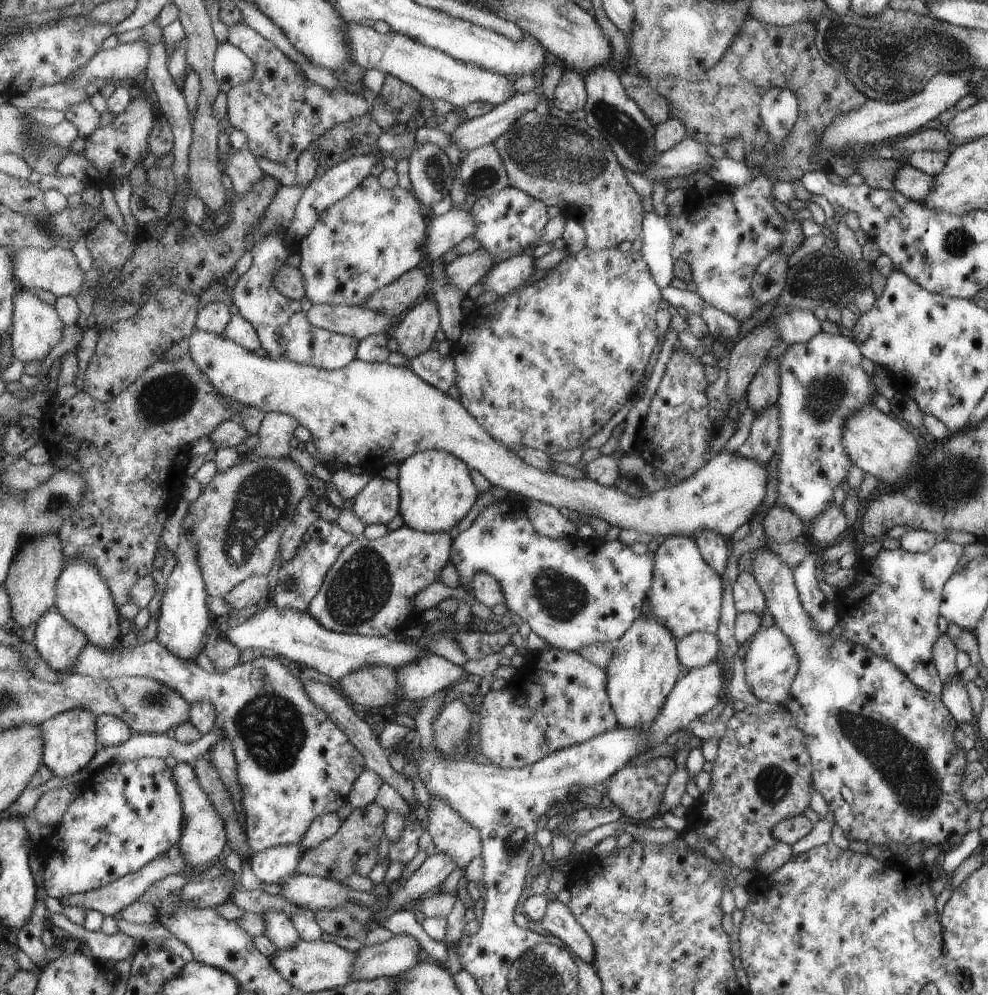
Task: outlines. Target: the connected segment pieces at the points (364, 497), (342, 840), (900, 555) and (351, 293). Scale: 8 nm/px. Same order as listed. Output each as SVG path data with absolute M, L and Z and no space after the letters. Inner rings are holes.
M375 474L355 496L352 510L366 524L384 524L399 514L397 481Z
M375 802L354 809L343 821L335 835L327 838L316 848L302 851L302 856L297 864L297 872L323 879L344 880L354 873L359 858L366 854L367 850L376 849L380 837L385 833L384 819L387 817L387 812L384 807L378 806Z
M945 537L925 553L913 553L899 547L894 550L884 549L871 559L853 559L852 564L856 571L855 583L840 590L834 600L839 611L841 638L862 645L876 656L887 659L896 665L896 668L907 675L917 687L929 693L941 696L943 679L934 662L933 650L938 642L938 616L943 598L943 589L946 582L955 573L958 560L964 554L964 547Z
M369 174L350 194L322 211L307 236L299 240L299 269L305 280L305 296L314 305L364 306L371 295L402 277L408 270L418 267L426 254L425 242L426 220L413 191L402 190L398 185L388 189L380 184L378 178ZM320 254L324 262L330 262L326 270L320 270Z

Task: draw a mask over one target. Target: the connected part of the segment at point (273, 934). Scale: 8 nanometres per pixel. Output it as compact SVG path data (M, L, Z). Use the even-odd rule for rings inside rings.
M267 910L263 914L263 919L265 922L265 935L277 949L285 949L299 944L300 935L286 913Z

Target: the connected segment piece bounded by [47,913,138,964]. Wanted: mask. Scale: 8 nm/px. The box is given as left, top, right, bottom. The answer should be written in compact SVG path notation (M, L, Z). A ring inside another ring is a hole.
M49 913L52 923L63 933L86 943L92 951L94 958L104 964L105 962L122 962L130 960L138 952L134 937L119 931L115 935L108 935L103 931L90 931L84 925L72 923L64 914Z

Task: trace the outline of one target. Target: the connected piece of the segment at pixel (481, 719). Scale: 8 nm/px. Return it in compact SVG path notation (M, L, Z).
M548 644L545 650L536 653L534 659L529 656L525 669L508 681L505 690L490 690L482 696L472 744L486 758L490 758L492 764L515 769L534 765L555 750L586 742L614 730L619 721L611 705L607 680L607 671L604 668L596 666L578 652L557 649Z

